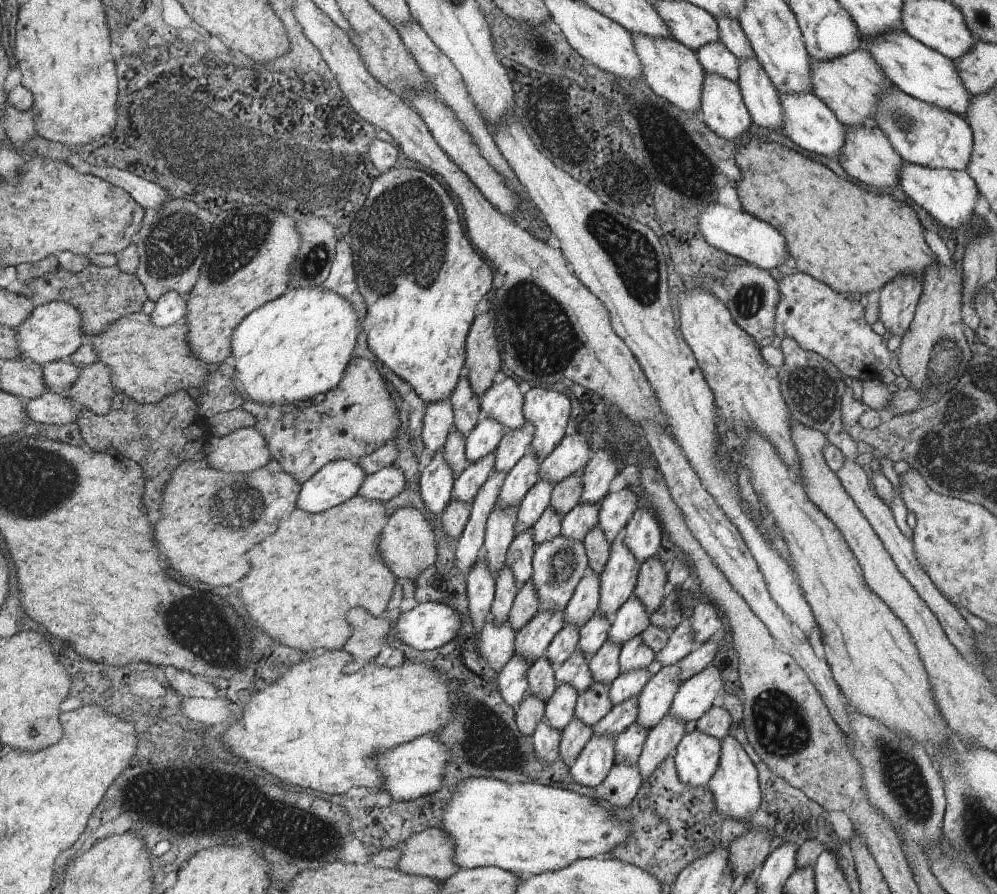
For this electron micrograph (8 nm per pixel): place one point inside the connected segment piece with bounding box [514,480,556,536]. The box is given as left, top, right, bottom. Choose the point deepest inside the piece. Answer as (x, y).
(537, 499)

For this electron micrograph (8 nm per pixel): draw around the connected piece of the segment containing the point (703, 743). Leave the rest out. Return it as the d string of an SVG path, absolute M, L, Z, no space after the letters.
M696 727L682 737L673 758L680 780L690 788L707 786L720 762L720 742Z

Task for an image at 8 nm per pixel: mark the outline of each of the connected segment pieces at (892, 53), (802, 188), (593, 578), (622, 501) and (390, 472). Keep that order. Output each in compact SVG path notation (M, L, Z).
M905 30L888 32L874 42L866 42L862 39L862 48L874 58L878 66L882 66L884 74L887 74L891 82L902 92L922 102L928 102L932 106L938 106L938 108L944 108L965 117L972 95L964 88L963 80L960 80L952 59L922 44Z
M752 138L736 150L742 178L735 187L743 208L772 224L786 238L796 269L828 284L836 292L854 294L858 299L868 292L880 290L900 274L922 280L926 268L938 260L924 240L925 228L918 214L904 201L894 200L888 194L872 194L814 160L780 143L768 142L766 138Z
M589 570L570 597L564 609L564 623L581 629L596 614L600 604L600 574Z
M625 487L619 492L608 493L600 502L599 524L604 532L608 542L612 543L627 526L628 518L634 514L637 509L638 496L630 491L630 488Z
M388 467L379 470L374 474L367 474L363 486L357 492L358 495L368 498L368 500L378 500L388 502L398 494L404 492L406 478L398 467Z

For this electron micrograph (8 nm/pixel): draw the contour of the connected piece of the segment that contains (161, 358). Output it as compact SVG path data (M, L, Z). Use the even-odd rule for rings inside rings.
M132 313L128 316L118 318L110 328L106 328L102 334L85 336L86 343L92 344L98 360L102 364L108 364L112 370L112 386L126 396L134 398L140 404L160 402L165 396L170 396L178 390L189 390L190 388L203 388L210 379L212 367L202 360L198 360L192 354L191 345L188 344L188 324L184 320L178 321L170 326L156 326L151 316L145 313Z

